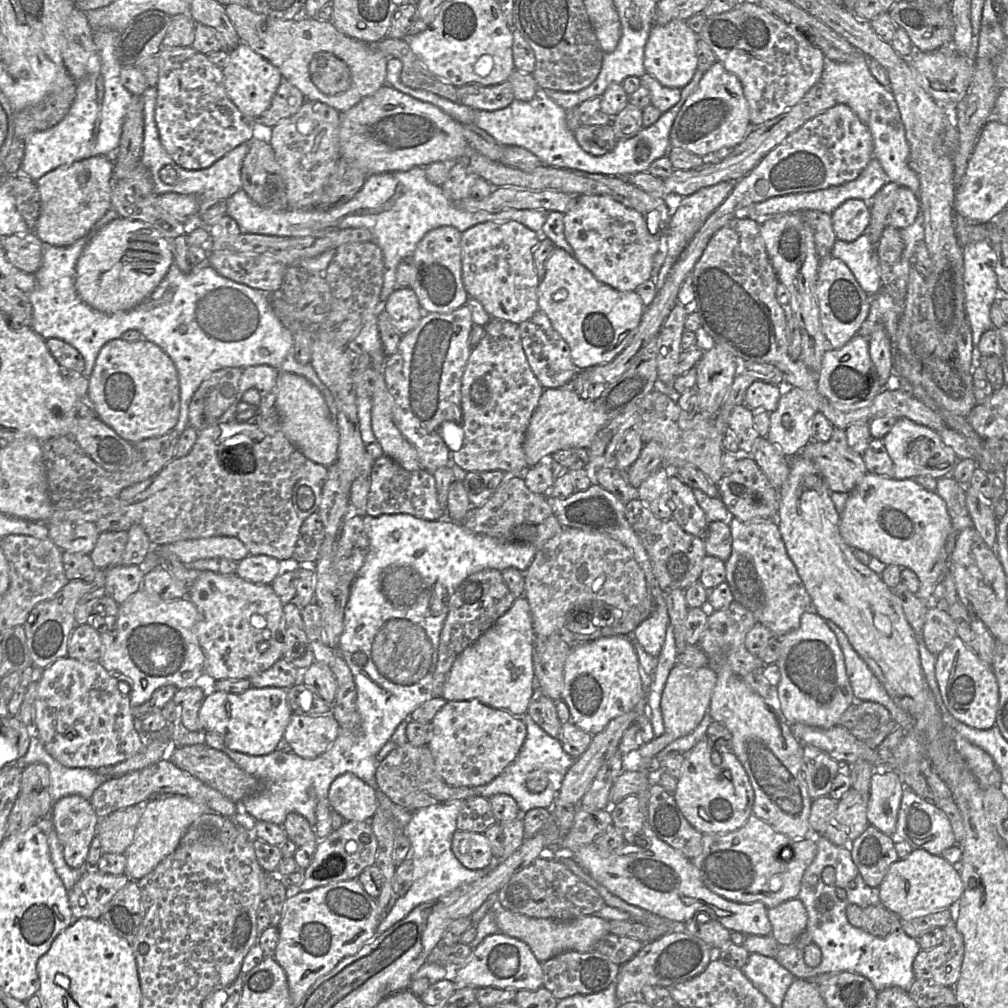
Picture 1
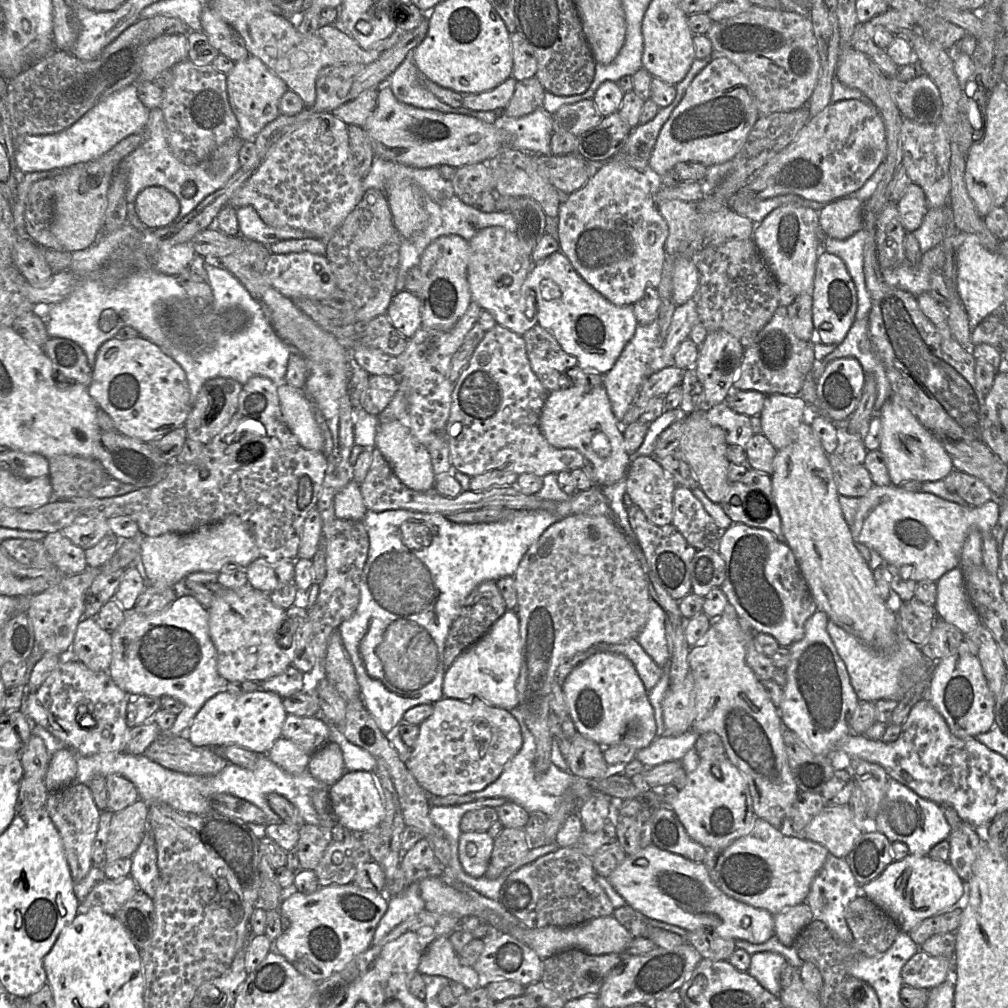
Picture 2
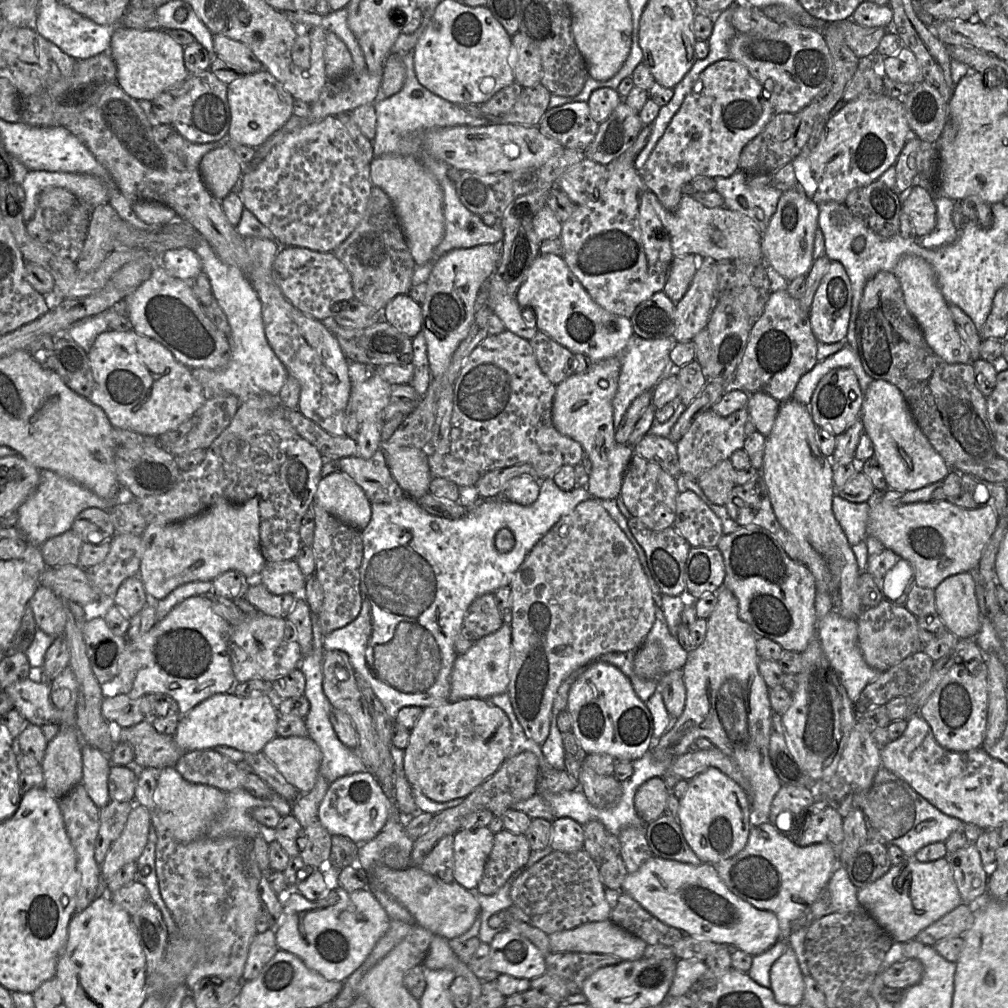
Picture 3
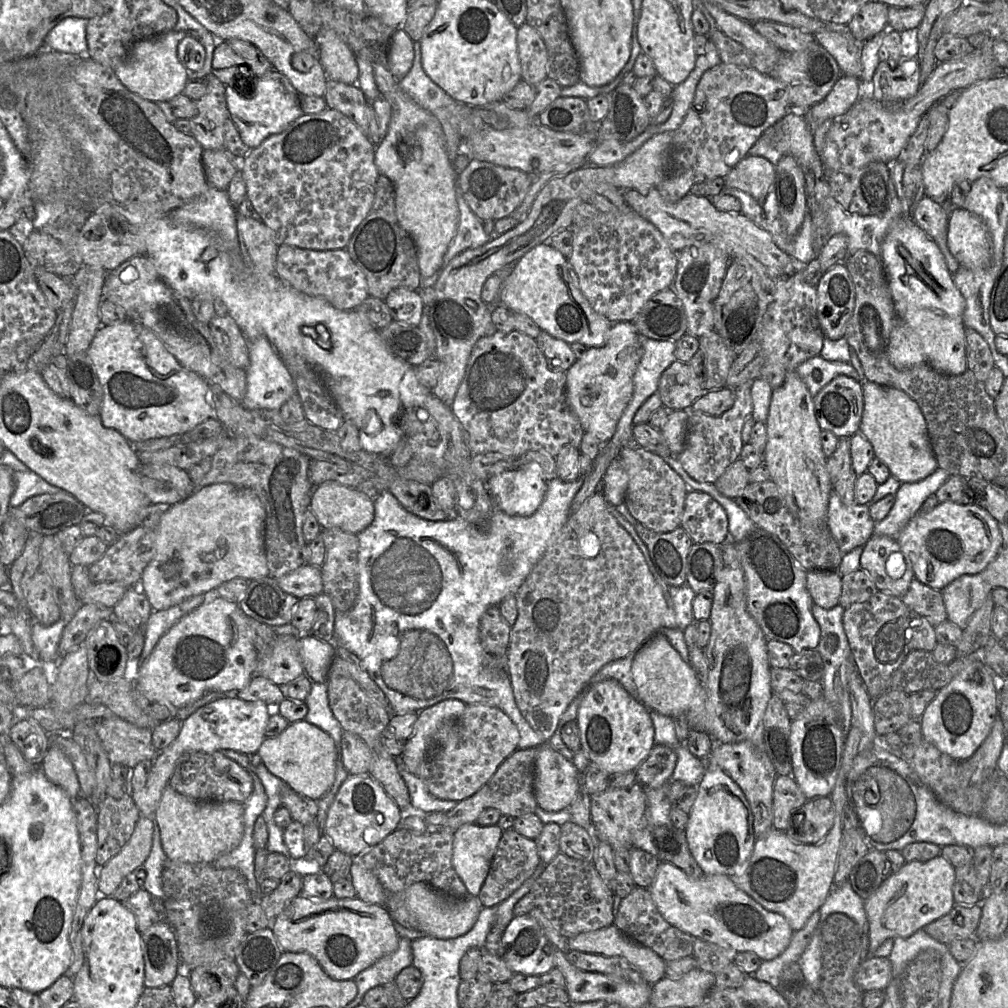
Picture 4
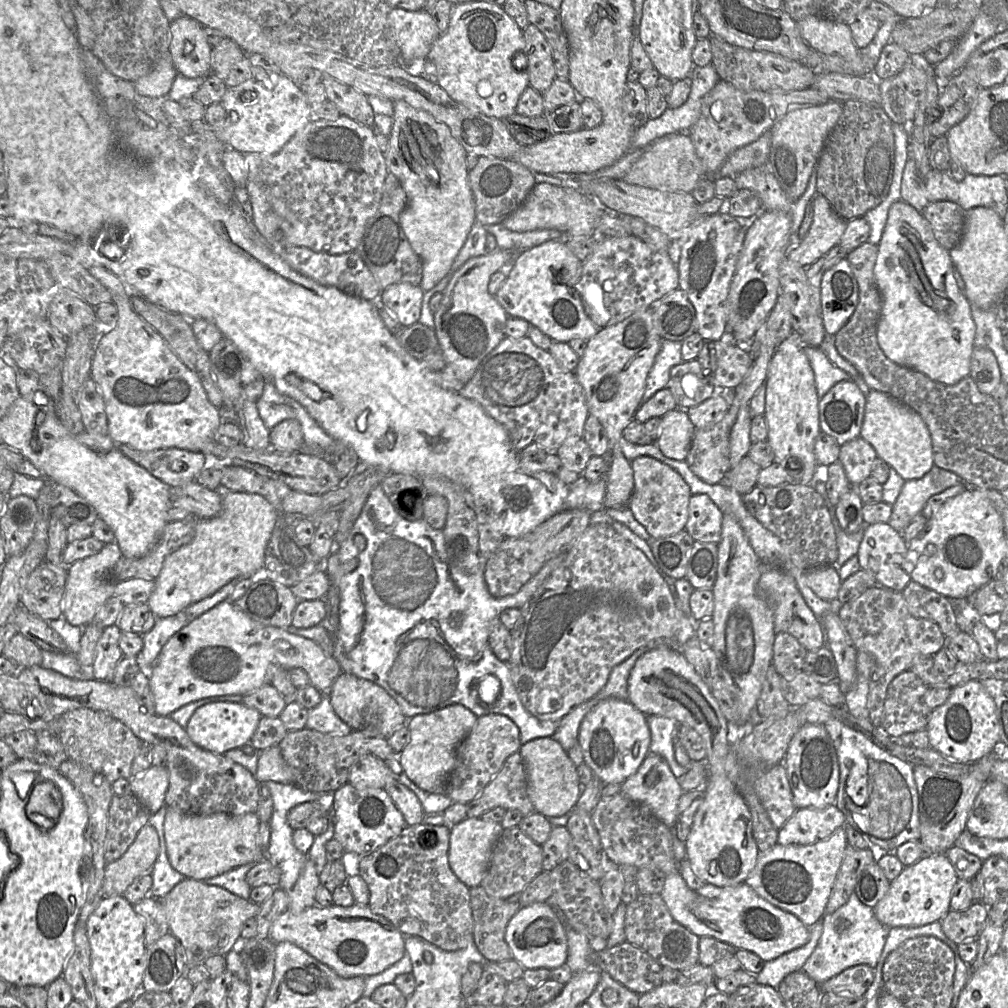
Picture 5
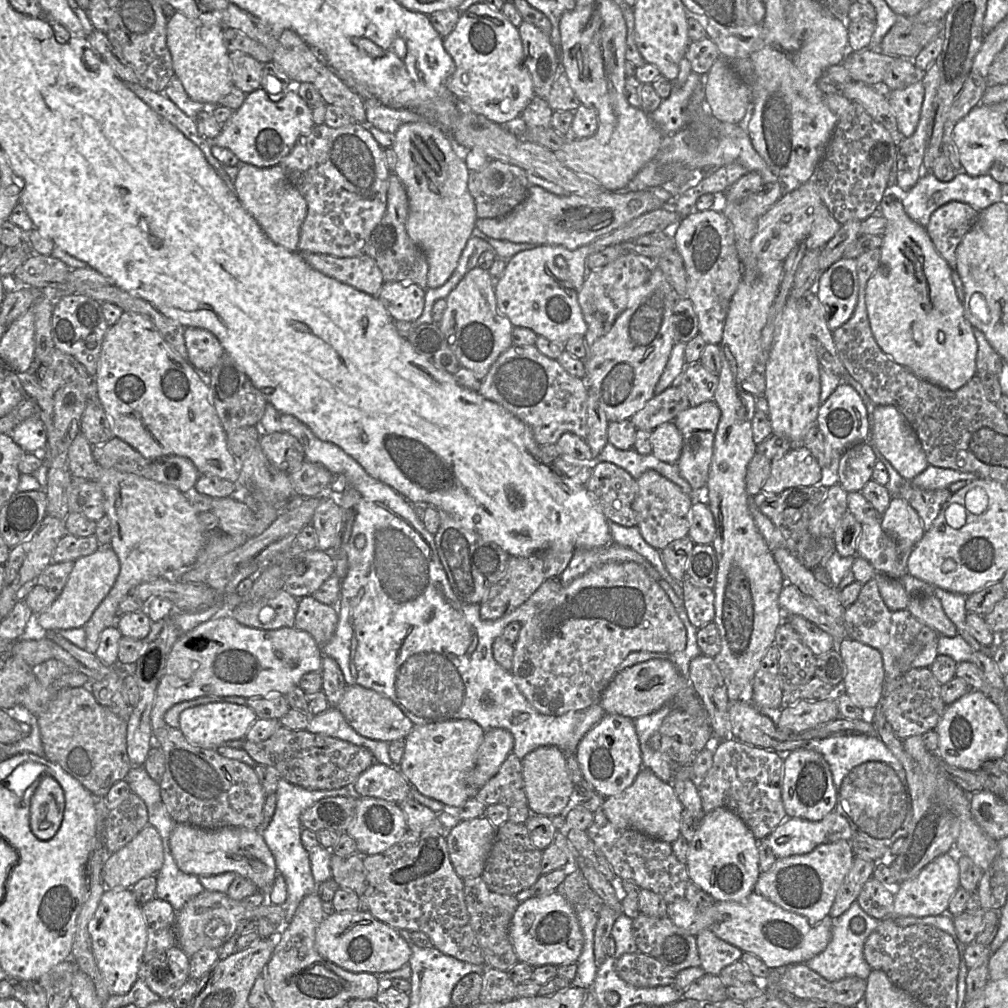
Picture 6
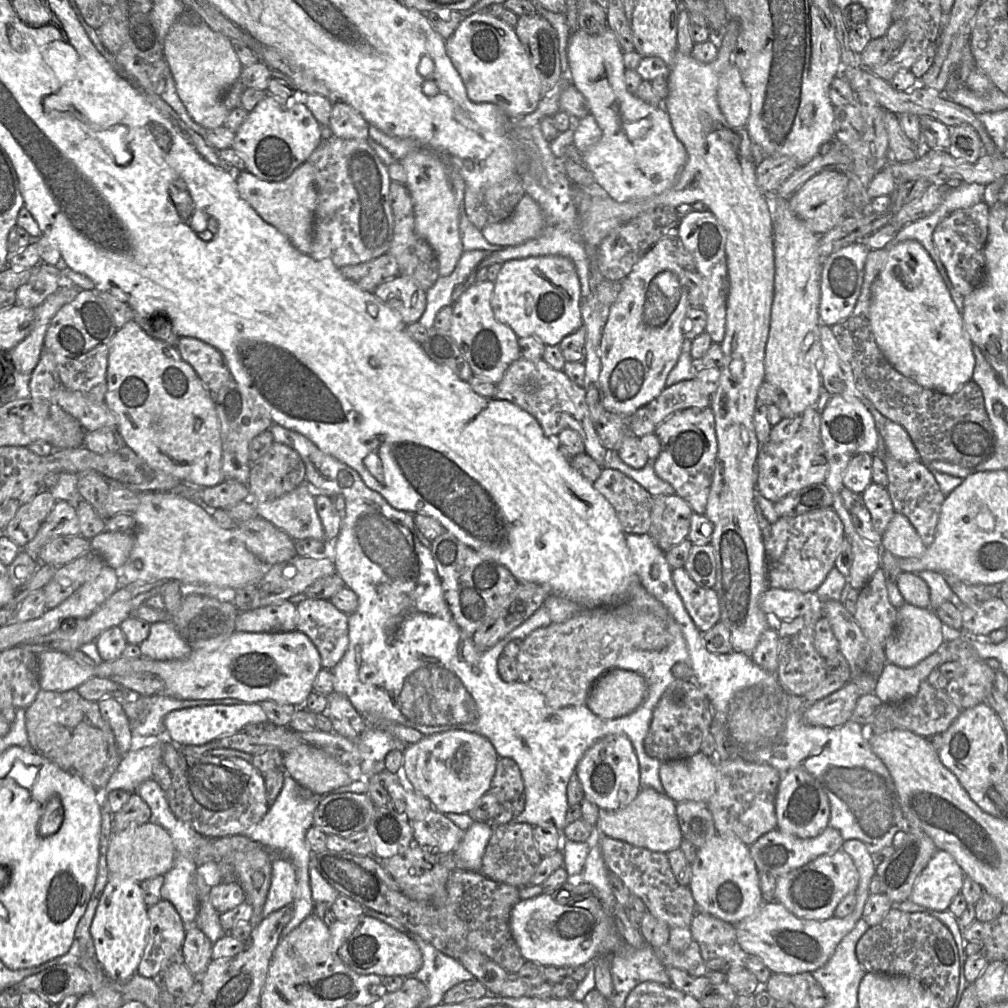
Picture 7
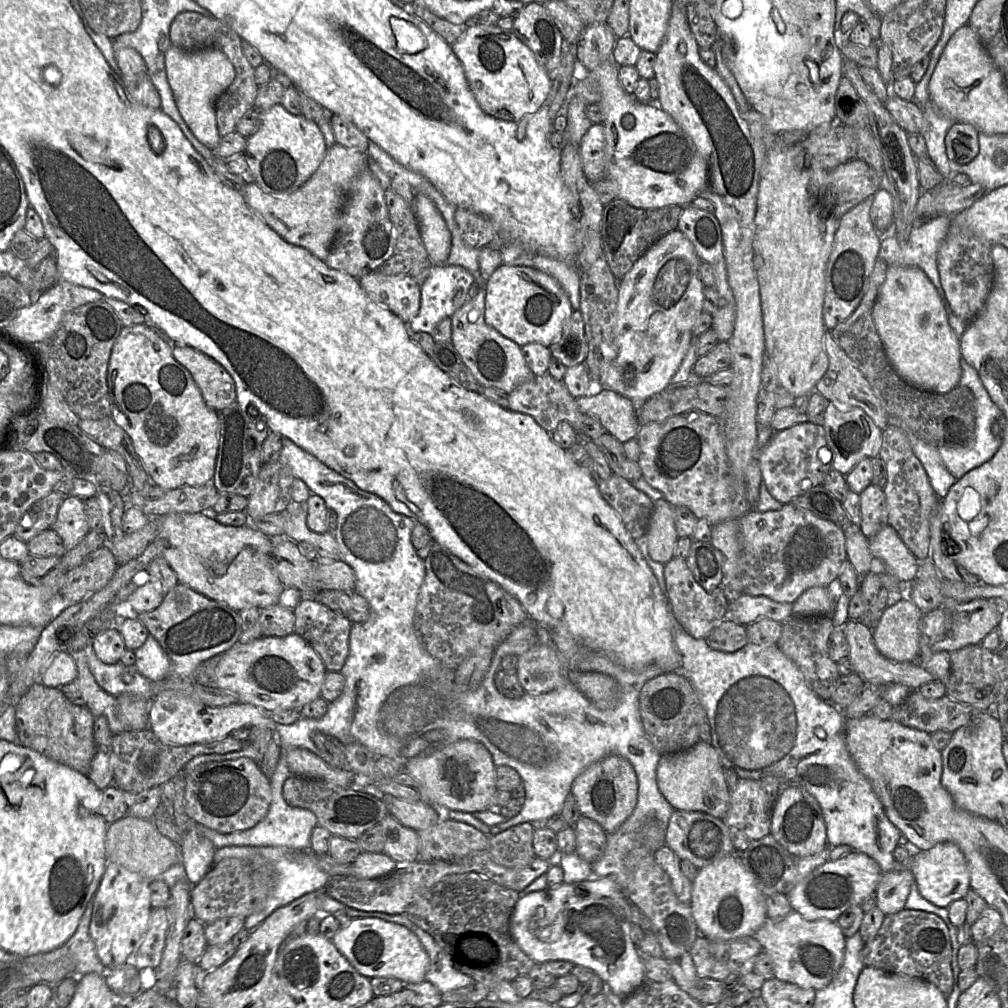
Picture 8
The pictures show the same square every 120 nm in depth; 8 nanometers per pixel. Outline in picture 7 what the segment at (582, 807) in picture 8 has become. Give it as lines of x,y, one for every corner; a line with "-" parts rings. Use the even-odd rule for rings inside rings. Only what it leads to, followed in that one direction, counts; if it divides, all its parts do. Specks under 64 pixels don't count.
610,734
595,742
580,759
576,774
583,786
584,798
600,809
624,808
642,788
637,755
631,740
623,734

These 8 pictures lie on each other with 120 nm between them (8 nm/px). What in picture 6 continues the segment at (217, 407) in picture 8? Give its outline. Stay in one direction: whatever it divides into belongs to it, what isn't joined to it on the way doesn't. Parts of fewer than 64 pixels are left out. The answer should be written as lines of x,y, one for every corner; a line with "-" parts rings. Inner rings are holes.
186,327
184,339
189,363
202,375
208,375
224,353
220,341
212,332
199,327

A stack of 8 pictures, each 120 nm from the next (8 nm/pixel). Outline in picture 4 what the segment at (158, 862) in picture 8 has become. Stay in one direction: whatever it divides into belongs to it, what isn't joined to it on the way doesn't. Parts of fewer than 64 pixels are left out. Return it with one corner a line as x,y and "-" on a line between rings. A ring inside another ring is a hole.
141,815
128,842
104,866
99,868
100,895
112,896
122,879
142,867
148,858
153,839
153,823

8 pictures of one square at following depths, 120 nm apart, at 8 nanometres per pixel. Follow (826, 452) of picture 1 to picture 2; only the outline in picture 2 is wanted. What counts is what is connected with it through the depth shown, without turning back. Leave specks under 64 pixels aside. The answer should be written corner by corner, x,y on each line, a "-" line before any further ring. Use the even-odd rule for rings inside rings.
840,451
828,454
837,491
846,497
863,497
873,487
871,476
863,464
850,465

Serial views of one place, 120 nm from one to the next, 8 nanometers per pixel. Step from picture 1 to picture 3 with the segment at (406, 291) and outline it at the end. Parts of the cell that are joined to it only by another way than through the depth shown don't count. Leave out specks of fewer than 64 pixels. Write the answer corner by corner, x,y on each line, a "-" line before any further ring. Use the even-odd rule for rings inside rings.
409,293
398,294
390,300
382,311
382,317
397,330
410,338
414,338
418,335
422,328
421,303
416,302

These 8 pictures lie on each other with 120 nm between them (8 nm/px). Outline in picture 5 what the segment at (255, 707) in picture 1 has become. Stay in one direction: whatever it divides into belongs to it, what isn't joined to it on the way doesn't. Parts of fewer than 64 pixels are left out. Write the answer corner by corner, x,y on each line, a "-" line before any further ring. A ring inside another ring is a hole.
210,702
194,711
185,727
185,731
196,745
223,755
230,749
240,748
250,742
261,716
258,710
241,702
-
151,765
143,773
132,776
129,782
131,793
149,813
155,813
165,805
169,786
169,773
165,765

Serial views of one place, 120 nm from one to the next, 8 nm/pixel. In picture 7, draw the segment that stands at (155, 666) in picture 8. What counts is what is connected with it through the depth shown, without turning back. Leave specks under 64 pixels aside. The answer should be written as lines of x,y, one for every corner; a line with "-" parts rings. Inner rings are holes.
165,621
150,625
149,635
139,648
141,657
159,661
185,659
192,650
175,626

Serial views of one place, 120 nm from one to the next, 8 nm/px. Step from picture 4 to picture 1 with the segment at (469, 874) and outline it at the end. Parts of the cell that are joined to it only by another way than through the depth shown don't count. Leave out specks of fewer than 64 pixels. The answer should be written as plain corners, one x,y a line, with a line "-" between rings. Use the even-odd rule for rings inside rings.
458,830
452,839
452,850
468,869
483,869
492,860
492,850
484,833

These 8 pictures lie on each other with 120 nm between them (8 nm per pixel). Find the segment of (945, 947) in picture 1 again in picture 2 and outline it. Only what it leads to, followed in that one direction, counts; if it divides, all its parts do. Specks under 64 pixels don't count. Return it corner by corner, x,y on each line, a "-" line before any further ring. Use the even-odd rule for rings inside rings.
919,950
903,966
904,985
932,989
942,984
954,971
954,957
937,957

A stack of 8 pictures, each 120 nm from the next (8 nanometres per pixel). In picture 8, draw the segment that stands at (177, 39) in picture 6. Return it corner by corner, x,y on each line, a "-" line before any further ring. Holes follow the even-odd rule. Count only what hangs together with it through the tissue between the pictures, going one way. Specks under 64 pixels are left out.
170,45
165,53
165,69
180,115
197,139
213,150
221,138
218,133
215,103
217,98
230,86
235,78
233,64
221,50
216,48
188,51

